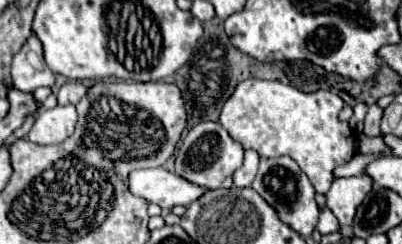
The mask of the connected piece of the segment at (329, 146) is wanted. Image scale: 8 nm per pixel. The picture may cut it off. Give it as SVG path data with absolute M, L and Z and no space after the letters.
M247 79L223 105L221 125L243 149L255 149L263 157L289 155L309 177L315 193L325 195L333 183L333 169L355 155L355 135L337 117L343 105L343 99L329 91L301 93L281 81Z

